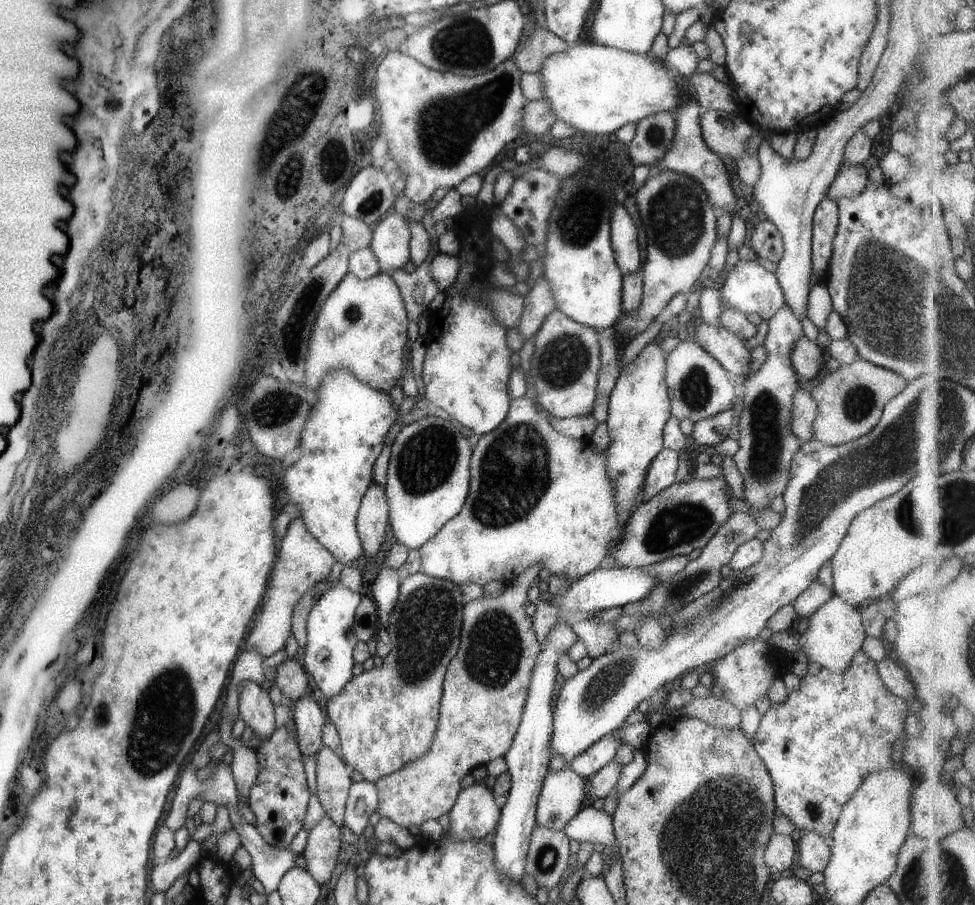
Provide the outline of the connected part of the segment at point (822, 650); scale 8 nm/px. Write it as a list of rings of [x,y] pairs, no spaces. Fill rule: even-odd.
[[[832,594],[807,620],[807,627],[797,640],[800,650],[806,654],[809,661],[817,662],[819,666],[831,672],[842,673],[866,637],[860,612],[839,595]]]

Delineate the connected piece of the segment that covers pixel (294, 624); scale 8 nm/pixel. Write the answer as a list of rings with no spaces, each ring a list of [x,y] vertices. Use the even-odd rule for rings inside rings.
[[[326,580],[315,583],[299,597],[299,600],[293,607],[290,633],[293,634],[298,646],[301,648],[304,648],[306,645],[306,618],[308,612],[311,610],[312,604],[331,586],[333,584]]]

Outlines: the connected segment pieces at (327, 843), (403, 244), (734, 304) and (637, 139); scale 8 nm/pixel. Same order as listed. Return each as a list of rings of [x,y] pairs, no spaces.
[[[325,815],[309,832],[302,851],[304,869],[318,885],[323,885],[336,873],[336,862],[341,844],[339,827]]]
[[[389,211],[373,225],[368,247],[377,259],[381,273],[402,268],[410,260],[408,222],[400,213]]]
[[[739,259],[728,276],[723,271],[719,275],[715,275],[719,276],[723,285],[718,289],[721,306],[728,304],[730,308],[735,308],[739,312],[752,313],[759,315],[763,320],[769,320],[776,311],[786,304],[776,276],[765,270],[757,261]]]
[[[673,112],[655,113],[634,123],[635,134],[628,142],[628,152],[633,166],[644,164],[655,171],[656,162],[670,147],[674,135]]]

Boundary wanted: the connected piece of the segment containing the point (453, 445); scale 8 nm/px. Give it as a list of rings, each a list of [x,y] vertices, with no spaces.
[[[439,412],[400,428],[390,446],[384,484],[388,524],[397,543],[418,549],[461,510],[469,488],[471,453],[457,424]]]

